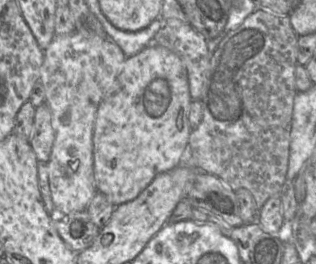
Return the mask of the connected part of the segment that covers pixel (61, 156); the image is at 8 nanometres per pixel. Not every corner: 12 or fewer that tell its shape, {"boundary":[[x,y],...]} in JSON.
{"boundary":[[54,35],[40,83],[55,140],[55,208],[98,192],[98,106],[126,56],[110,38]]}

